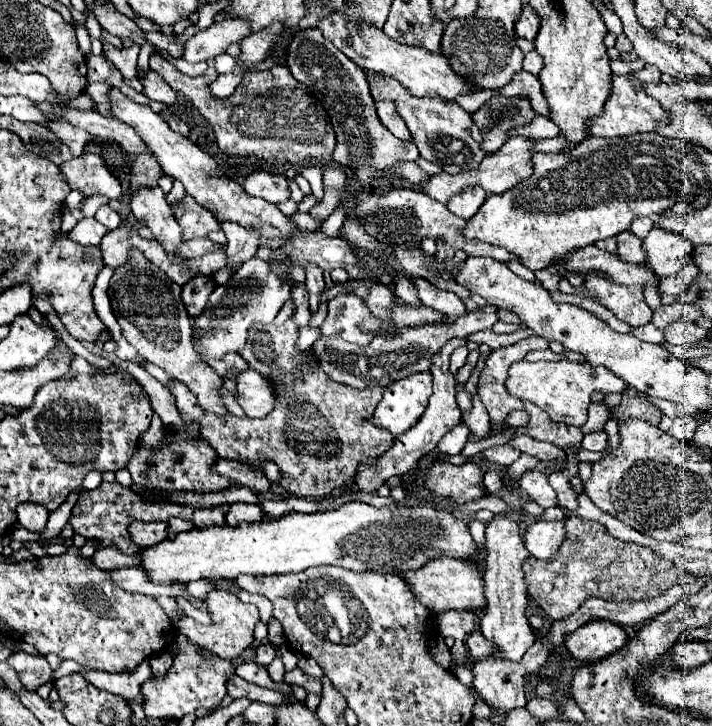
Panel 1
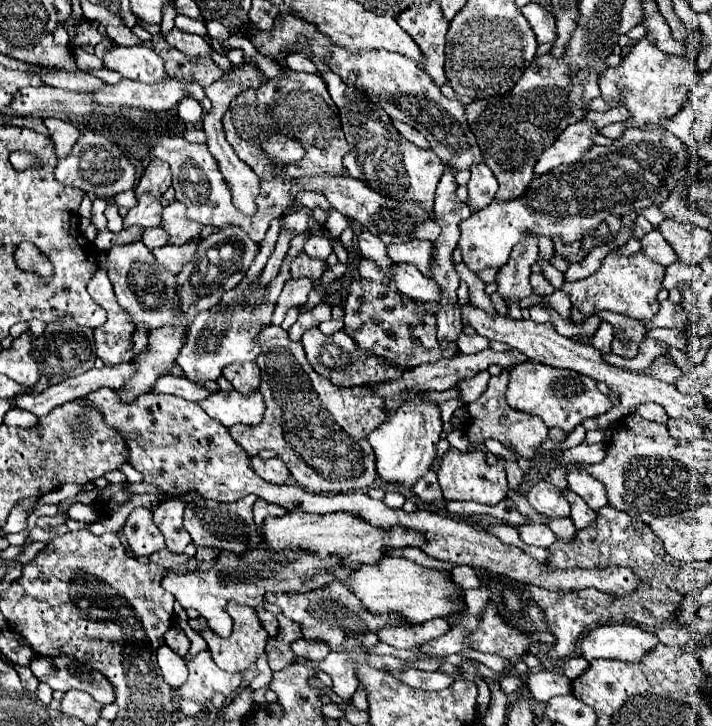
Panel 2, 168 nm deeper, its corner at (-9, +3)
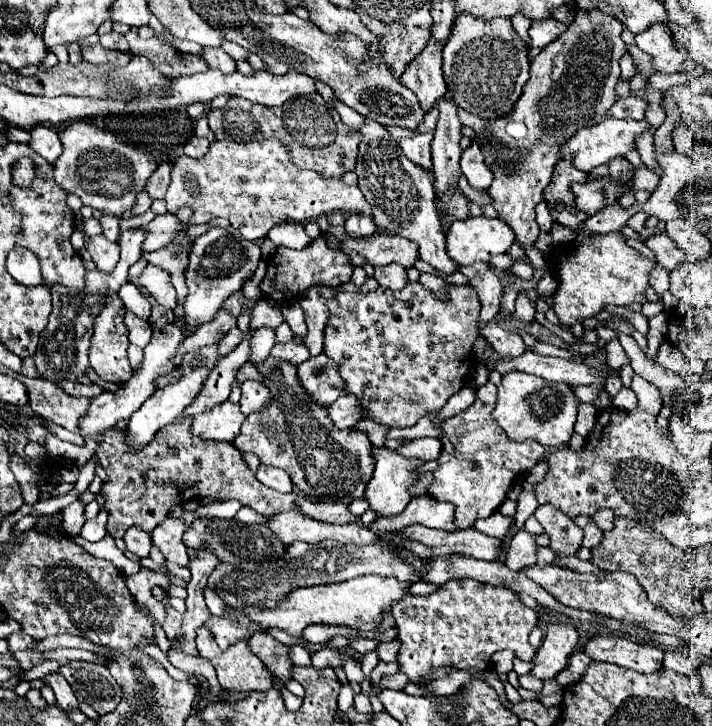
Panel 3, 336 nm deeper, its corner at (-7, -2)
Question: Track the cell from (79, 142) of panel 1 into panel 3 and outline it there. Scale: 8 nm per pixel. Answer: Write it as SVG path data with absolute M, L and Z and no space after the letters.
M34 126L30 130L30 142L28 146L32 150L36 150L48 164L54 164L58 160L58 156L62 154L62 146L58 140L58 134L54 128L48 126Z

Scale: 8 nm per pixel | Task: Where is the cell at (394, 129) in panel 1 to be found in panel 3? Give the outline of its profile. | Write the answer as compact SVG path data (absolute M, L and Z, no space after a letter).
M416 134L412 138L400 140L400 148L410 162L424 170L432 170L432 156L430 156L430 142L432 134Z

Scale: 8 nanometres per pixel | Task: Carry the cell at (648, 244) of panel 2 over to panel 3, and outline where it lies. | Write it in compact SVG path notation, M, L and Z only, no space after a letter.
M666 234L648 238L646 246L656 252L658 264L664 266L666 270L674 270L676 266L680 266L682 262L688 260L688 254L684 254L684 250L680 250L680 246L676 246L676 242L672 242Z

